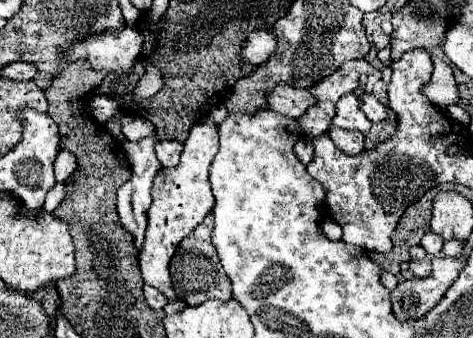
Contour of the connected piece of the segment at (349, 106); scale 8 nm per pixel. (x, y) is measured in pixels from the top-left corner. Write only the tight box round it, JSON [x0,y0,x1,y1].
[333,94,371,134]

